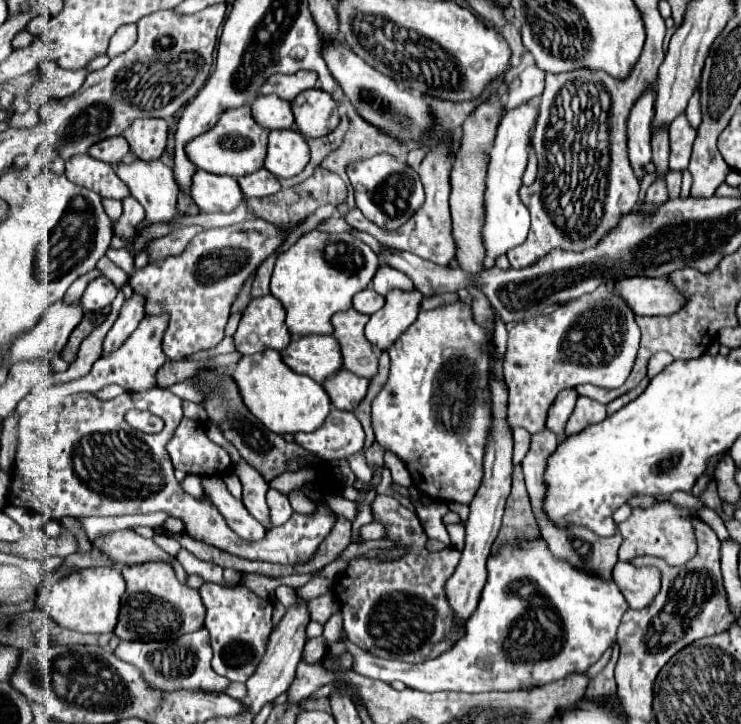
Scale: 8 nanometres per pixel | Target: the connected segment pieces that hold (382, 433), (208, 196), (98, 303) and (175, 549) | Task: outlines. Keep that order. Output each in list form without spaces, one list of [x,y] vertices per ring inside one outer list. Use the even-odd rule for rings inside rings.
[[[445,303],[431,311],[419,311],[417,319],[391,347],[389,379],[371,403],[371,427],[375,441],[391,449],[411,473],[419,493],[435,503],[465,503],[475,497],[483,479],[483,455],[491,433],[489,389],[489,341],[487,329],[475,323],[473,311],[463,303]]]
[[[197,169],[191,177],[191,197],[205,213],[229,213],[241,203],[243,193],[239,191],[239,185],[233,177]]]
[[[97,277],[87,285],[81,297],[81,305],[85,311],[101,311],[103,307],[111,305],[115,295],[117,295],[117,287],[107,277]]]
[[[155,535],[155,537],[153,537],[153,541],[155,541],[155,543],[159,543],[159,545],[169,553],[169,555],[177,555],[177,553],[179,553],[179,549],[181,549],[179,541],[169,539],[169,537],[159,537],[159,535]]]

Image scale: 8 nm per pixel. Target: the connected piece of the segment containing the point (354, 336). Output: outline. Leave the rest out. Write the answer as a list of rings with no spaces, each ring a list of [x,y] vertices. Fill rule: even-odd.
[[[355,309],[339,311],[331,317],[333,337],[339,341],[343,367],[359,377],[371,377],[377,371],[377,355],[371,351],[371,343],[367,343],[363,335],[363,327],[369,315],[357,313]]]

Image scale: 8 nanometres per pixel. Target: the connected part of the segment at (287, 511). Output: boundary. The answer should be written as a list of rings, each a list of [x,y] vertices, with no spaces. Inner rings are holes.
[[[269,489],[267,491],[267,503],[269,503],[269,509],[271,509],[271,523],[275,527],[283,525],[289,519],[289,515],[293,513],[287,495],[277,491],[277,489]]]

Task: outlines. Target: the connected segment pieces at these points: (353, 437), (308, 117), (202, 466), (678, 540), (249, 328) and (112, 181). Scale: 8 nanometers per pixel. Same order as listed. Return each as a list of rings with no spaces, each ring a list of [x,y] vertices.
[[[331,409],[325,423],[311,433],[295,433],[295,443],[315,453],[323,461],[345,459],[363,449],[365,433],[357,417],[349,411]]]
[[[307,89],[291,101],[295,127],[303,137],[325,137],[339,125],[337,103],[319,89]]]
[[[181,419],[173,437],[165,445],[173,467],[191,475],[225,475],[231,471],[233,463],[227,451],[221,451],[207,439],[205,425]]]
[[[661,501],[647,509],[633,509],[629,519],[619,525],[619,533],[623,537],[623,543],[619,547],[619,559],[629,561],[637,555],[655,555],[671,565],[687,563],[697,553],[693,519],[699,519],[693,509],[677,507],[671,501]]]
[[[273,295],[251,299],[235,331],[237,351],[243,355],[263,351],[263,347],[281,351],[289,341],[291,335],[285,325],[285,309],[279,299]]]
[[[75,155],[65,163],[65,175],[67,179],[71,179],[73,183],[87,187],[95,193],[99,193],[101,197],[109,197],[109,199],[125,199],[131,195],[131,191],[127,189],[127,185],[115,175],[113,167],[91,159],[89,155]]]

